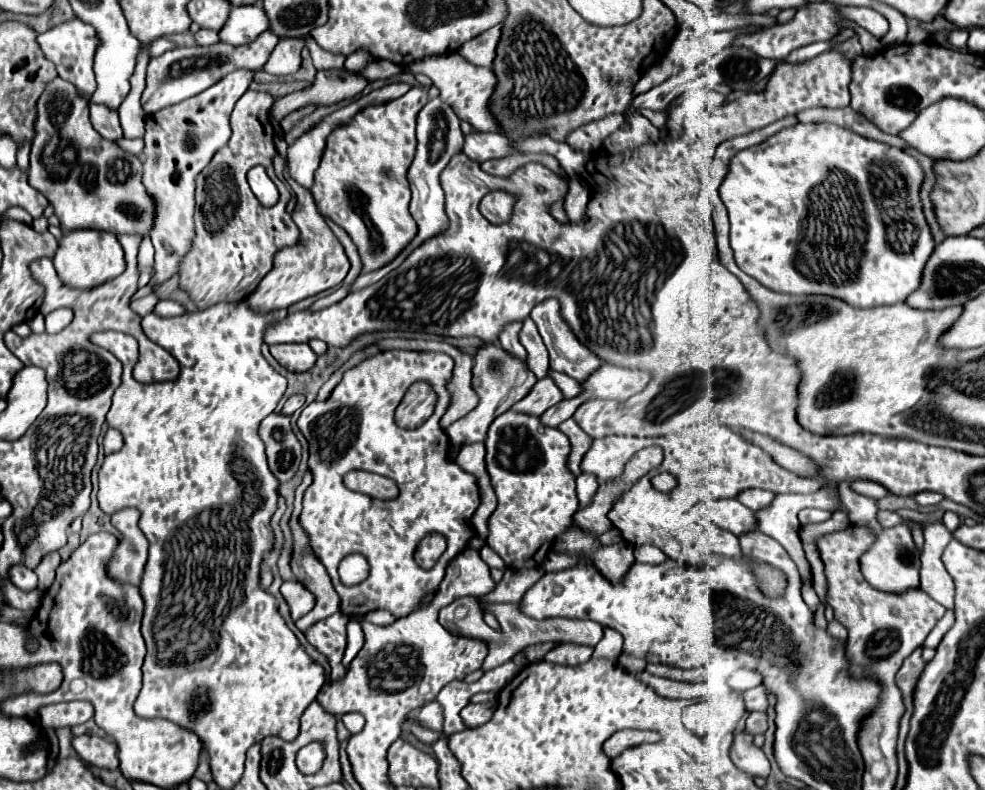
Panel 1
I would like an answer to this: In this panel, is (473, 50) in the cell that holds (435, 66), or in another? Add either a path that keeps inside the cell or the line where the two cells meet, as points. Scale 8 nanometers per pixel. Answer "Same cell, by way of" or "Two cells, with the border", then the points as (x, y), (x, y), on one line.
Two cells, with the border (457, 54), (459, 56), (462, 56), (468, 63), (474, 64), (475, 66), (485, 68), (492, 67)

